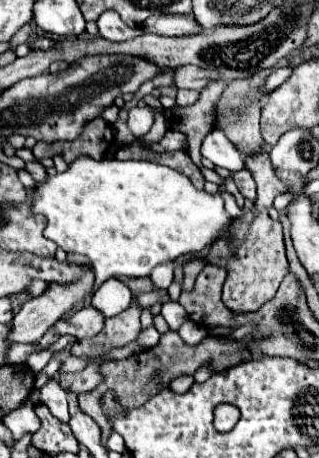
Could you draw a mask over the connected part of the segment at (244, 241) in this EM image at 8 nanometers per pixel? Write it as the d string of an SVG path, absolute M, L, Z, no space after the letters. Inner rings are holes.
M255 207L247 209L245 215L233 221L231 227L233 239L229 243L215 243L205 255L205 263L219 265L227 269L227 279L223 285L223 303L233 313L251 313L259 311L273 295L277 293L283 277L287 275L287 257L281 223L271 221L267 211L257 211Z

